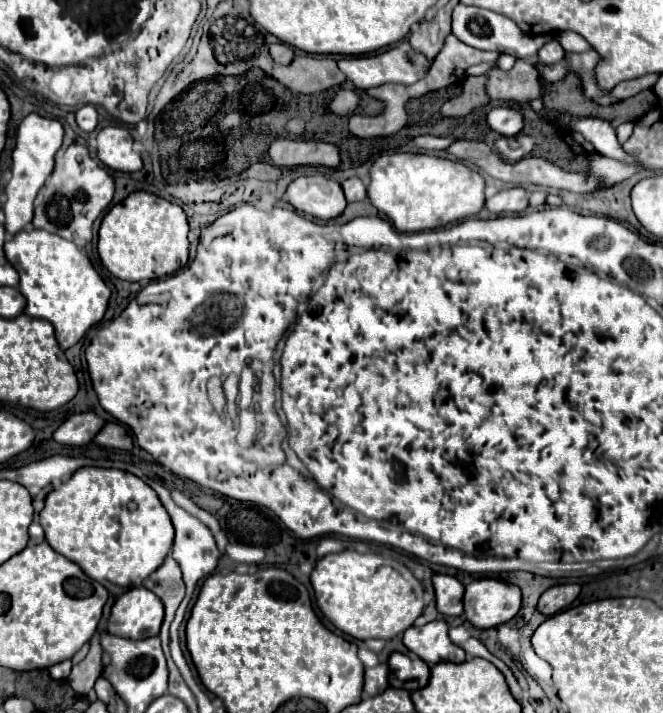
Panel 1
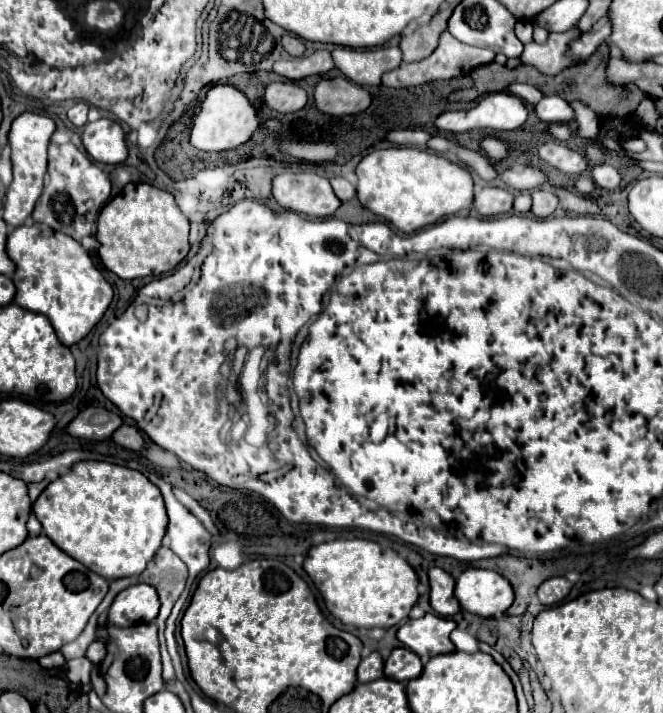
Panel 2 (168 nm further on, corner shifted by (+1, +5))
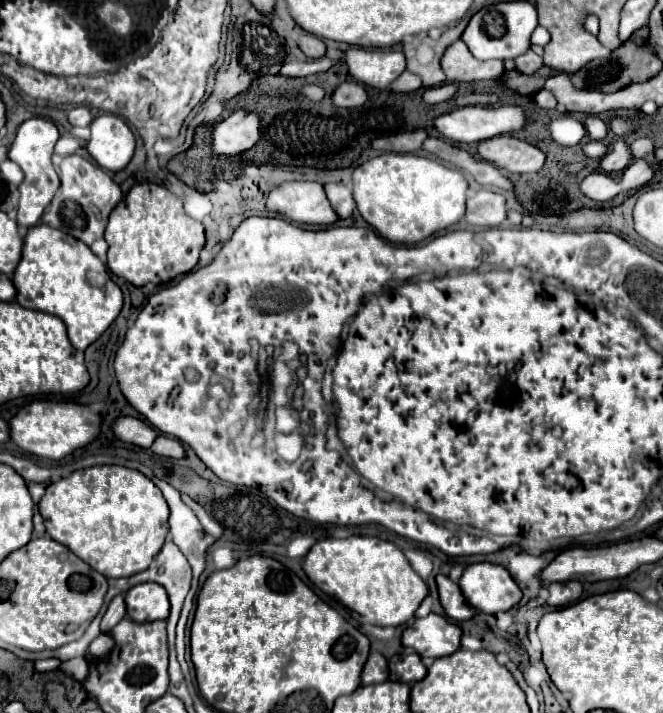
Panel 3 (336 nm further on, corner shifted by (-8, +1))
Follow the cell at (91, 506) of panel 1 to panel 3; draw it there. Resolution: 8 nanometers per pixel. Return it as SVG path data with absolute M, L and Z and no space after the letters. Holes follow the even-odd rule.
M100 465L74 471L70 477L48 485L38 507L48 535L58 543L64 543L64 547L68 547L76 557L84 559L84 563L100 571L104 577L132 577L140 571L146 571L162 549L168 533L170 509L164 503L160 489L140 471L128 467Z

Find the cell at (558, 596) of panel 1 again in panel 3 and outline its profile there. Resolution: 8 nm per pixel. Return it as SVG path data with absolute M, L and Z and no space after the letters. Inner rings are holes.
M562 581L562 583L550 583L548 585L548 605L552 607L566 607L580 599L582 595L582 583L580 581Z

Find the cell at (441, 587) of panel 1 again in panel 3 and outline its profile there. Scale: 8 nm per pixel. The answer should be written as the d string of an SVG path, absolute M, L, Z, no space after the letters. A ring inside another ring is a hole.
M436 575L436 583L438 583L438 593L440 593L440 603L450 619L466 621L476 613L476 609L472 605L468 605L460 587L450 577Z

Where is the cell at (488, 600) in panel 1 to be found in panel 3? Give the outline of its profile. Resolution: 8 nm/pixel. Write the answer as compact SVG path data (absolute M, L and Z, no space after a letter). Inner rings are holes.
M492 563L468 565L460 577L460 589L466 601L488 615L510 611L522 601L522 591L510 573Z

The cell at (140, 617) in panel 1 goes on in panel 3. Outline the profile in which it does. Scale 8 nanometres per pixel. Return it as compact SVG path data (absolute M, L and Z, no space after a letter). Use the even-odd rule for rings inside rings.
M140 583L126 593L126 615L136 623L168 619L168 613L168 595L158 583Z

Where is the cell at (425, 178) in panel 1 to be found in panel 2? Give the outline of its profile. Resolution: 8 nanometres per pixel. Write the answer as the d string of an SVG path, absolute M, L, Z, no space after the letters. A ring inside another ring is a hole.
M413 147L375 149L361 159L355 173L359 203L395 225L401 233L419 231L473 203L473 181L469 171L431 151Z

